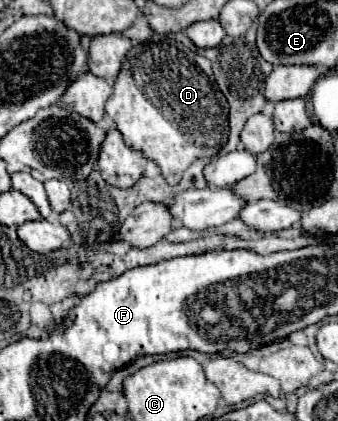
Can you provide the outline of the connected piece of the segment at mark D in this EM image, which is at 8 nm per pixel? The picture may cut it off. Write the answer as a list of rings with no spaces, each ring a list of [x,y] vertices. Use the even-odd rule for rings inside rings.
[[[159,39],[159,41],[145,41],[135,43],[127,57],[123,59],[123,69],[115,79],[113,95],[107,99],[105,105],[107,115],[115,121],[117,129],[121,131],[125,143],[129,143],[133,149],[139,149],[155,161],[161,167],[163,177],[169,185],[177,185],[181,181],[183,171],[195,161],[195,159],[207,159],[221,151],[221,147],[227,143],[229,125],[227,125],[227,99],[219,91],[213,73],[211,63],[185,47],[183,43],[175,39]]]

